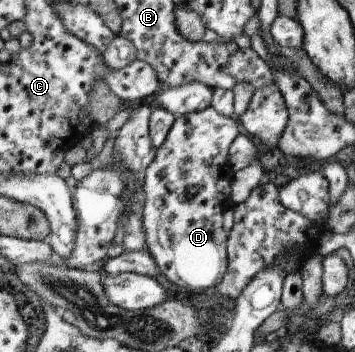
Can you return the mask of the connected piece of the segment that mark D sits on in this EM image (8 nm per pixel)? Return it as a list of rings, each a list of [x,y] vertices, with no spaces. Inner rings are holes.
[[[210,106],[186,113],[173,120],[166,142],[157,149],[156,158],[148,167],[144,181],[144,229],[148,233],[148,251],[175,290],[200,294],[210,287],[215,289],[227,273],[227,249],[224,249],[227,240],[222,233],[222,211],[230,205],[228,197],[233,172],[226,151],[240,131],[237,121],[216,113]]]

